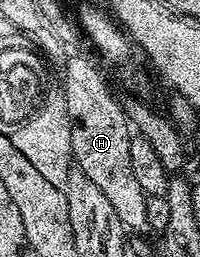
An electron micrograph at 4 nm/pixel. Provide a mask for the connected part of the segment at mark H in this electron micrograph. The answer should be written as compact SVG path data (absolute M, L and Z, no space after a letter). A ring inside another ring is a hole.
M82 56L72 58L66 64L64 98L67 101L65 113L72 118L71 148L75 167L105 193L127 231L145 233L148 230L148 196L135 179L130 164L132 126L123 103L116 100L99 70Z

